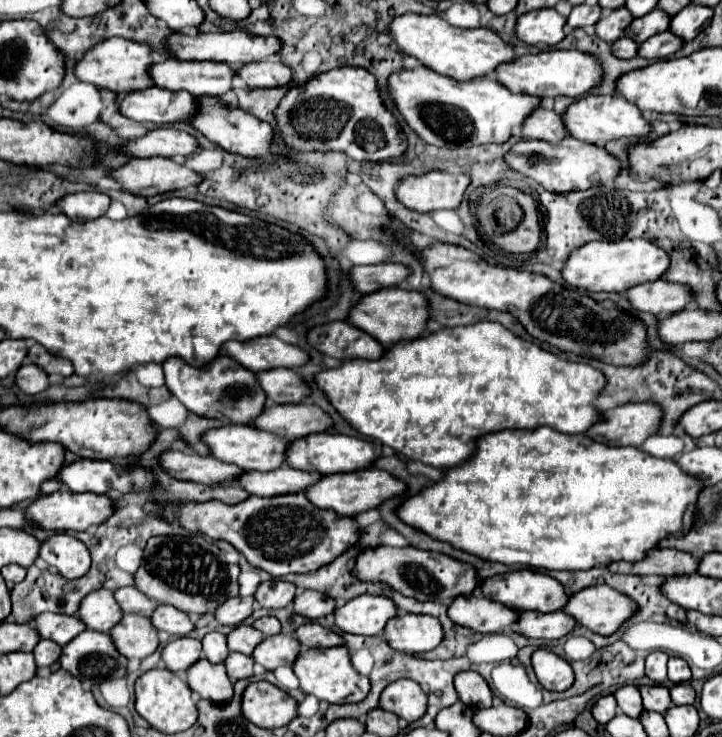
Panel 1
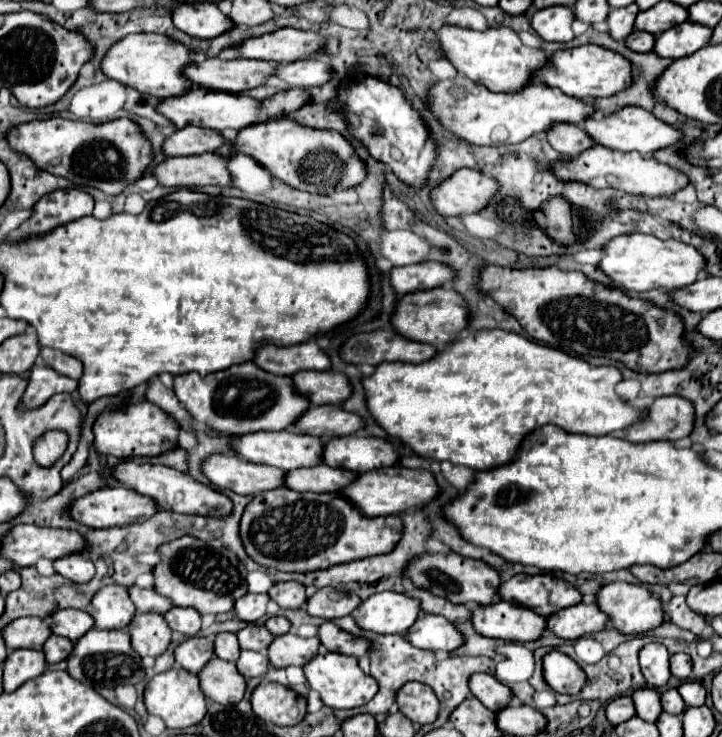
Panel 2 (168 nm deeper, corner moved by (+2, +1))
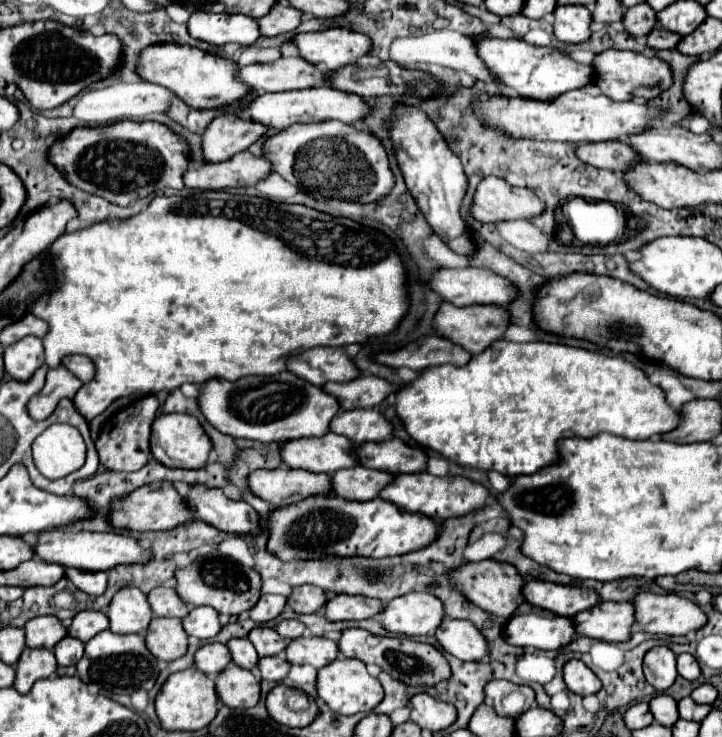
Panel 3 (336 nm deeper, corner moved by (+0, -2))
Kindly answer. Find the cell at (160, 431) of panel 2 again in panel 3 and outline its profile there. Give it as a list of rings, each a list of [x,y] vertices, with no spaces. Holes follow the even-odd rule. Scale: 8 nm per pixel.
[[[170,413],[170,415],[158,415],[156,421],[152,423],[150,447],[152,447],[154,459],[158,459],[166,467],[200,469],[208,463],[212,441],[196,417],[184,415],[184,413]]]

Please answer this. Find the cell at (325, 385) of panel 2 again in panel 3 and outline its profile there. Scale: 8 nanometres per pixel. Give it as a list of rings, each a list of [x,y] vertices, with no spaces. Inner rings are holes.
[[[360,375],[358,379],[348,383],[326,383],[322,389],[334,395],[340,401],[342,409],[356,409],[356,407],[372,409],[378,407],[390,393],[396,391],[396,387],[390,381],[374,375],[372,377]]]

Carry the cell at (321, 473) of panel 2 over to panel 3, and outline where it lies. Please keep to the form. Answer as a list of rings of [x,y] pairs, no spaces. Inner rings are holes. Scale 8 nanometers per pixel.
[[[360,465],[352,469],[336,471],[332,475],[334,495],[344,497],[348,501],[372,501],[392,481],[394,481],[394,475],[386,471],[360,467]]]

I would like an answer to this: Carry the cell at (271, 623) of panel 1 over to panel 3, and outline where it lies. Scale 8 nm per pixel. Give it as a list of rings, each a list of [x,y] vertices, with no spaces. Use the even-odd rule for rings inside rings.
[[[288,619],[288,621],[282,621],[278,627],[276,627],[276,631],[282,635],[282,637],[286,637],[286,639],[296,639],[296,637],[300,637],[302,633],[304,633],[304,623],[300,623],[300,621],[296,621],[296,619]]]

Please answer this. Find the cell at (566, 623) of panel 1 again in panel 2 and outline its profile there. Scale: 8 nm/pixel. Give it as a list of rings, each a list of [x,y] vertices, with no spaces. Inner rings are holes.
[[[576,604],[556,612],[556,616],[548,616],[546,620],[548,632],[564,640],[576,640],[584,634],[604,630],[608,624],[608,616],[600,612],[596,604]]]

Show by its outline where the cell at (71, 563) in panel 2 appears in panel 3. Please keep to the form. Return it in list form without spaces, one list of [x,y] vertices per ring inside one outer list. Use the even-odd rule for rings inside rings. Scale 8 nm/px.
[[[66,569],[66,577],[76,585],[76,589],[98,597],[106,591],[108,585],[108,575],[102,571],[90,573],[90,571],[82,571],[82,569]]]

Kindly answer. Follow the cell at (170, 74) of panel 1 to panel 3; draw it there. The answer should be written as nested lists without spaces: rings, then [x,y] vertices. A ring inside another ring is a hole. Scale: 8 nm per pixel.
[[[282,57],[274,63],[256,63],[242,67],[238,73],[240,81],[244,81],[256,93],[310,89],[328,83],[328,75],[328,71],[320,71],[316,65],[302,57]]]

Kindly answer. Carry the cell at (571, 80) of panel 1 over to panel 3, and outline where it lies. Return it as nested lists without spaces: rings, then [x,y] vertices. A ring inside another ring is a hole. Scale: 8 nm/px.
[[[608,49],[608,51],[600,53],[592,65],[598,67],[596,85],[602,89],[604,95],[608,95],[614,101],[630,101],[630,99],[652,101],[654,97],[658,97],[662,91],[670,89],[670,85],[672,85],[670,67],[666,67],[666,61],[662,61],[658,57],[646,57],[646,55],[634,53],[634,51]]]

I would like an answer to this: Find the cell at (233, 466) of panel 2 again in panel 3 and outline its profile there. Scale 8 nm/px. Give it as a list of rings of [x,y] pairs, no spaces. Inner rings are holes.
[[[288,467],[250,473],[250,487],[254,495],[278,507],[298,503],[310,495],[332,495],[330,475]]]

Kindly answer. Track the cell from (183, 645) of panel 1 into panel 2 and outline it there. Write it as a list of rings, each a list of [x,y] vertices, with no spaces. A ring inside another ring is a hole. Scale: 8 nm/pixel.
[[[192,636],[186,638],[182,644],[176,646],[174,650],[174,660],[180,668],[196,674],[200,672],[200,668],[214,656],[214,648],[212,648],[212,640],[210,638],[202,638],[202,636]]]

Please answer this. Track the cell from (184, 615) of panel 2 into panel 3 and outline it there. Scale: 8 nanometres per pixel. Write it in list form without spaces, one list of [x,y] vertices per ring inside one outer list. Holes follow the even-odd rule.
[[[194,607],[188,617],[182,619],[184,631],[198,639],[212,639],[220,633],[222,625],[218,619],[218,611],[210,607]]]

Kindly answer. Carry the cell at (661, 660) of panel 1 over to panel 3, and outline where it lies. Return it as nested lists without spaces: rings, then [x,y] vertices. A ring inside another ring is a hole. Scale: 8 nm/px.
[[[666,645],[652,647],[644,657],[644,675],[646,675],[646,681],[658,693],[672,687],[672,683],[678,677],[678,673],[676,673],[676,655],[672,653],[672,649],[666,647]]]

